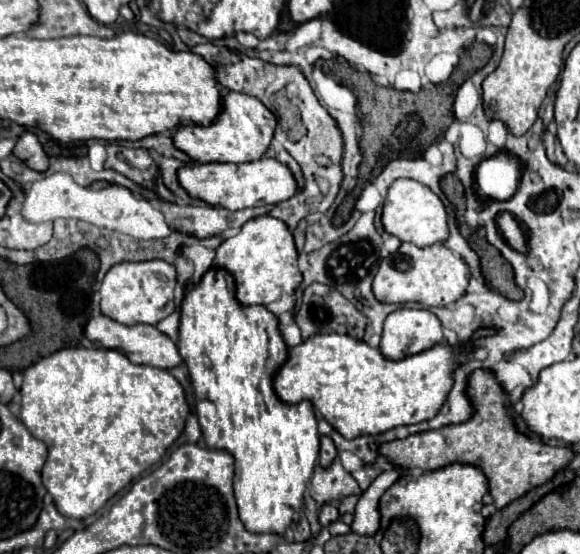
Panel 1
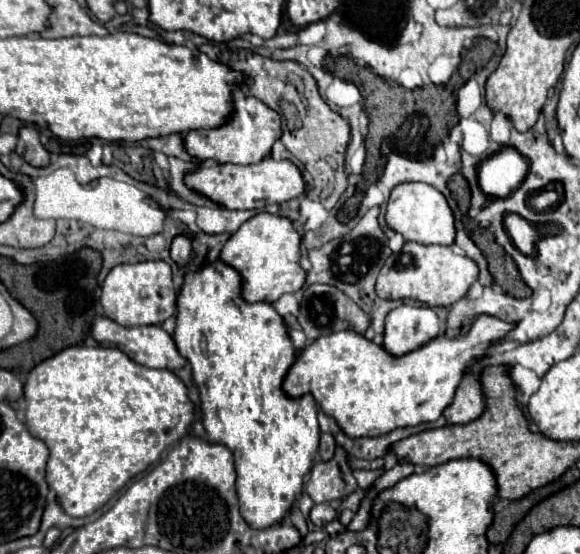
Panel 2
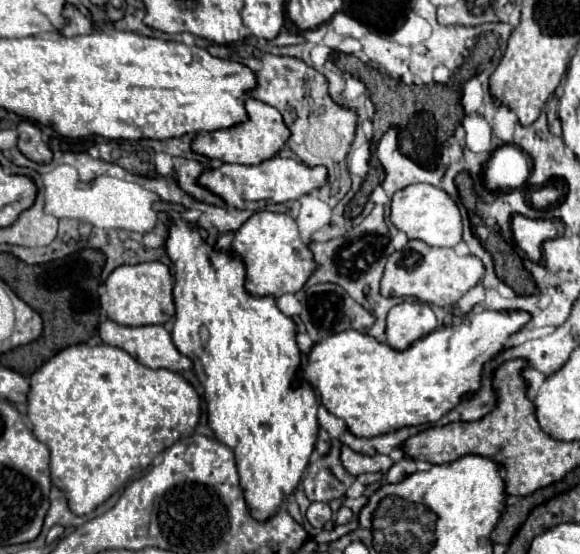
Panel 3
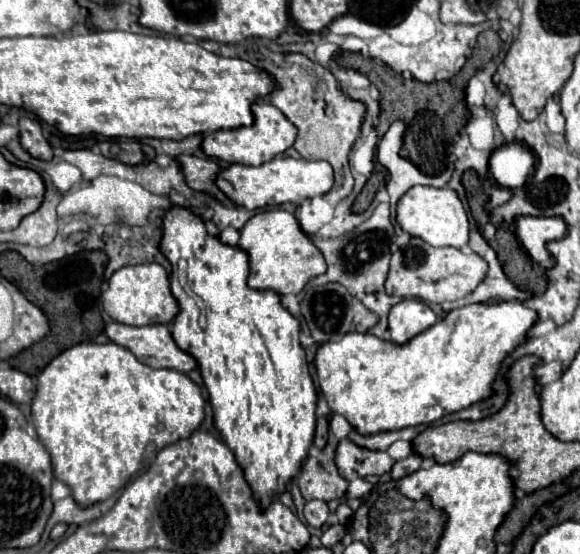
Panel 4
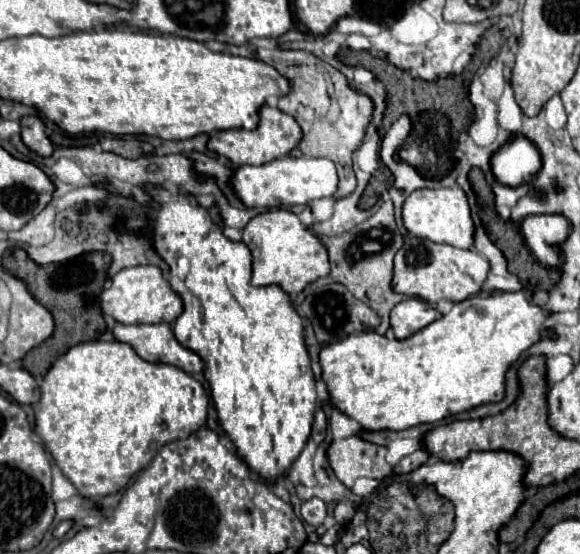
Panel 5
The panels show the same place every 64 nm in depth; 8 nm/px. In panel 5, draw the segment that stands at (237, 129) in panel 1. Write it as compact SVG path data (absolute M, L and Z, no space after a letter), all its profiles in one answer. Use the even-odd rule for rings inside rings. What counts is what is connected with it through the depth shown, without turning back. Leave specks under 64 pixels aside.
M270 106L260 108L260 124L256 130L220 130L210 134L208 148L216 154L226 156L232 164L266 164L272 162L284 154L290 154L302 140L302 128L300 124L286 112Z

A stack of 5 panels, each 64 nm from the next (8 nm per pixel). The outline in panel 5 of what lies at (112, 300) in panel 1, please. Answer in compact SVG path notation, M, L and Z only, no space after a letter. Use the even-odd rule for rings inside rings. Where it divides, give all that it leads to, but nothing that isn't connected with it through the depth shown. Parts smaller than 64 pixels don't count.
M134 266L120 270L108 288L100 294L102 312L112 316L120 324L154 324L154 322L174 322L184 310L182 298L164 280L158 266Z

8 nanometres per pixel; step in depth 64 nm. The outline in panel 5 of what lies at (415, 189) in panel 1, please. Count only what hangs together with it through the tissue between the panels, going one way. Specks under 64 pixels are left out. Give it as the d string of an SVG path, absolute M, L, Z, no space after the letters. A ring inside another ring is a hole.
M438 188L438 190L414 190L402 208L402 220L408 232L428 238L438 244L450 244L456 248L474 246L474 220L470 214L468 196L462 188Z

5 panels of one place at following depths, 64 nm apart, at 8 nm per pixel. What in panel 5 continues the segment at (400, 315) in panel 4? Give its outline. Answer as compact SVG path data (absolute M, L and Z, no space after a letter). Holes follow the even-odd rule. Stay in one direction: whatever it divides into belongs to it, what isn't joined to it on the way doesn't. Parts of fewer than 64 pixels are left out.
M408 298L408 300L398 302L392 308L390 324L394 328L396 338L402 340L402 338L412 336L420 328L428 326L436 318L438 318L438 312L434 310L434 306L430 306L428 302L424 302L420 298Z

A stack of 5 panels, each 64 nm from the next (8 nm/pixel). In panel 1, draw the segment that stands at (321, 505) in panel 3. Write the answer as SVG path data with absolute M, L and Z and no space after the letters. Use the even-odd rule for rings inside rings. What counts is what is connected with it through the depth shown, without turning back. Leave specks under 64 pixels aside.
M332 504L320 506L320 510L318 510L318 522L320 522L322 528L326 528L330 522L334 522L338 518L340 518L340 514L338 514L338 510Z

